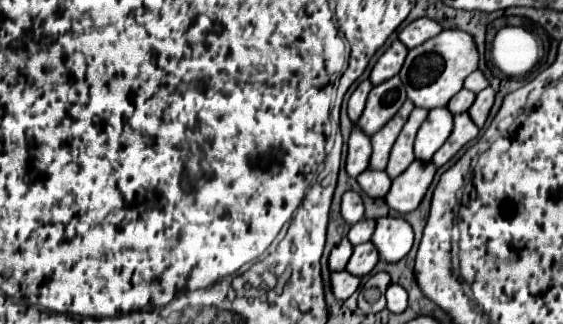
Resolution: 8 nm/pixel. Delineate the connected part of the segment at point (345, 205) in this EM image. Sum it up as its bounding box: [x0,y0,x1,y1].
[342,191,364,225]

